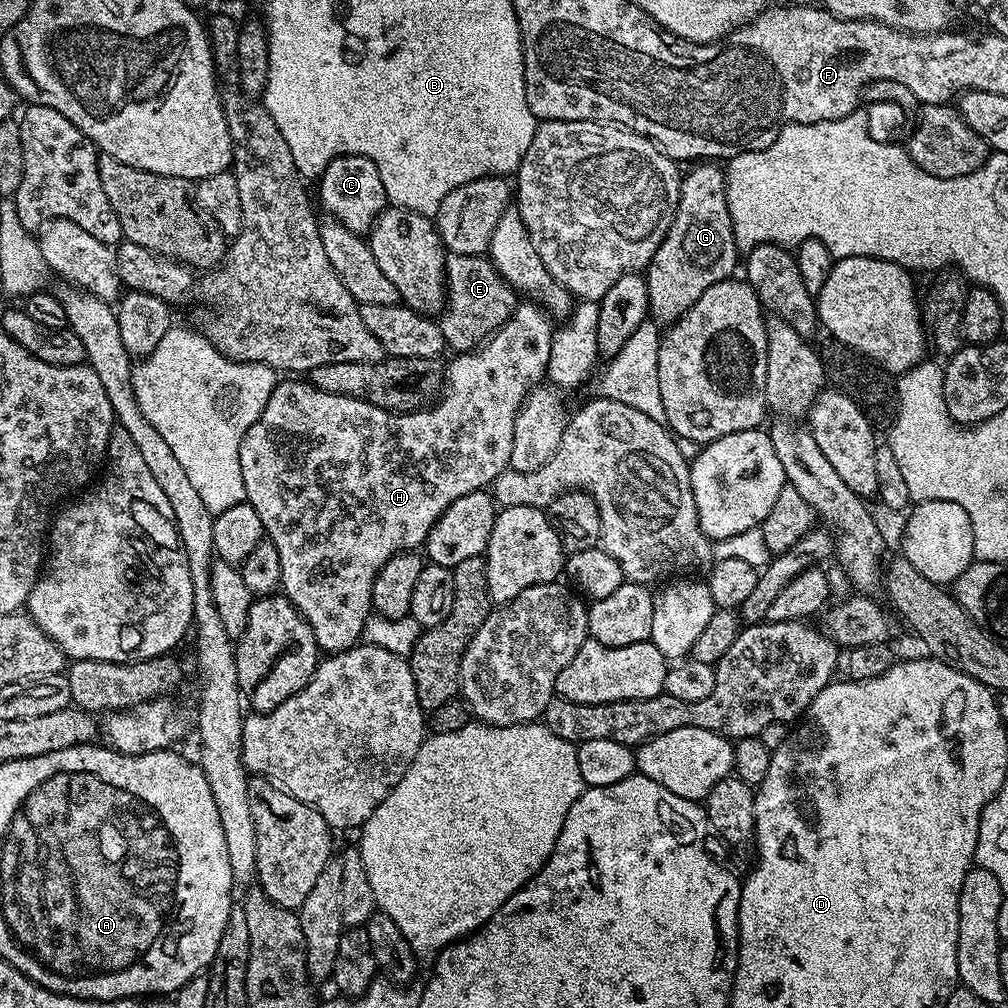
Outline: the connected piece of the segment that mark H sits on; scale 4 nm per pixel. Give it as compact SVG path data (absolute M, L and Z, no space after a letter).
M517 303L512 316L490 339L484 341L480 347L473 348L471 352L459 353L455 357L456 364L447 365L442 395L431 406L421 408L418 412L387 412L384 408L362 402L358 398L326 394L326 390L318 390L304 378L284 378L277 383L270 394L270 402L266 402L262 414L254 422L254 426L246 430L240 443L242 482L246 486L244 499L250 506L254 506L254 510L258 510L265 537L272 540L274 546L278 546L278 559L282 562L280 587L283 595L300 611L302 618L306 618L310 630L314 630L316 645L320 647L321 653L345 652L347 648L355 648L361 643L364 627L373 615L372 591L374 578L378 578L378 570L382 570L382 566L386 566L386 562L390 562L390 558L394 558L399 552L419 549L438 518L452 502L471 491L487 489L506 471L510 462L510 449L514 447L514 418L518 418L518 410L525 398L548 375L553 331L553 321L540 304Z

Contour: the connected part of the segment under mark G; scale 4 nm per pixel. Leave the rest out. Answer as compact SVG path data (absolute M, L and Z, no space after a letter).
M700 162L689 168L692 169L685 171L680 181L680 201L674 222L646 269L648 311L651 319L661 326L673 324L675 320L682 318L682 314L686 314L686 310L690 310L690 306L694 306L694 302L698 302L698 298L702 298L702 294L706 294L706 290L714 286L714 282L729 279L735 273L732 271L735 268L737 271L738 268L738 249L726 202L725 169L716 162Z

